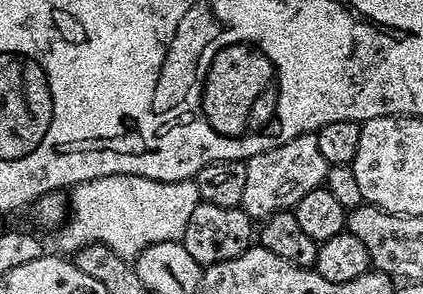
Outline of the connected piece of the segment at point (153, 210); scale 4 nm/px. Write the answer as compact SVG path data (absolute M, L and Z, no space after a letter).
M113 174L81 182L69 191L68 217L56 230L58 246L62 249L59 251L70 256L81 246L99 242L122 258L134 260L157 242L179 241L199 201L198 184L194 180L161 182L148 176Z

